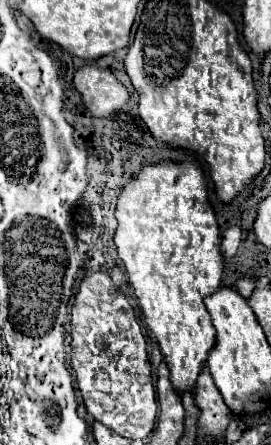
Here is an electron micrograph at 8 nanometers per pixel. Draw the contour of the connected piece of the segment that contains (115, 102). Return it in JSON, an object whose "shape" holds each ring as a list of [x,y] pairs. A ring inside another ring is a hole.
{"shape":[[[86,64],[74,74],[74,88],[82,94],[82,102],[94,118],[112,116],[130,98],[110,70],[100,70],[94,64]]]}

